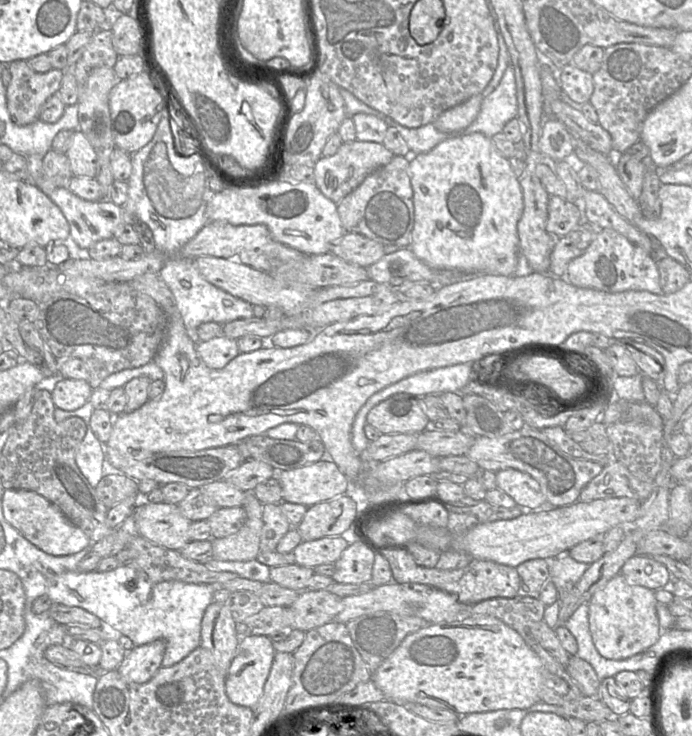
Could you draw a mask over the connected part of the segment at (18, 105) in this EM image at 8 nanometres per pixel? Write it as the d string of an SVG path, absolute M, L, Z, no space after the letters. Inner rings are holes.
M15 60L7 65L11 81L6 87L6 102L14 124L23 126L39 119L42 105L59 89L63 71L46 73L32 70L27 61Z

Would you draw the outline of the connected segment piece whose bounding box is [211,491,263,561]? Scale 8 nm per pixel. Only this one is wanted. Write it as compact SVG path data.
M253 491L244 492L246 496L242 507L246 511L246 521L238 532L211 540L215 560L250 561L255 560L260 553L263 504Z

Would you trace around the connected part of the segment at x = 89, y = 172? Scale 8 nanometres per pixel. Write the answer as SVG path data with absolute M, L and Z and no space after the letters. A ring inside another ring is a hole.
M74 130L66 156L74 176L94 177L96 174L96 153L86 136Z

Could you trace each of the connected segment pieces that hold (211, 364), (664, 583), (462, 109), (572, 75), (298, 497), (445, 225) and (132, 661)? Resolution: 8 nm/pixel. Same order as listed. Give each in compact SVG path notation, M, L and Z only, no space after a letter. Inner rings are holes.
M223 334L207 341L199 341L196 344L196 351L203 362L211 369L224 368L241 353L237 340Z
M634 555L621 568L620 574L633 585L643 586L653 591L669 588L672 575L668 569L653 557Z
M482 94L473 95L461 104L444 111L432 124L443 133L461 131L476 119L482 100Z
M567 64L557 71L561 89L570 100L569 103L582 105L590 101L594 89L592 74L573 64Z
M327 456L304 467L277 472L276 478L284 502L306 507L344 495L349 482Z
M479 132L451 137L439 143L429 152L411 155L409 157L409 162L409 175L413 190L415 215L412 242L410 244L410 249L413 253L428 266L435 269L453 270L463 274L514 275L518 265L520 264L521 257L517 224L523 213L523 194L519 178L514 174L508 158L504 157L496 149L491 138L488 138Z
M163 639L134 647L126 653L116 670L128 682L146 683L162 667L165 649L166 641Z

